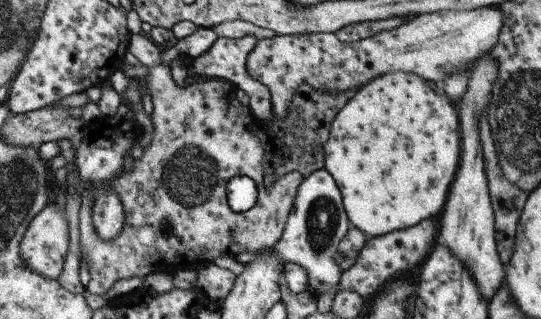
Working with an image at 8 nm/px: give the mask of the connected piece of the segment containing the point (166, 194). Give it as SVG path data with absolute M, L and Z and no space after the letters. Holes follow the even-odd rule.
M143 33L128 35L127 51L138 59L141 66L146 68L146 76L144 76L142 80L145 83L145 88L147 89L150 98L152 99L153 108L152 114L150 114L149 117L152 122L152 140L150 140L150 144L148 144L148 146L142 149L142 156L140 156L138 160L133 160L132 168L130 168L128 172L122 169L122 172L119 175L114 176L113 179L109 180L109 188L105 188L106 191L110 190L113 194L118 196L119 202L121 203L122 213L124 214L121 232L114 239L104 241L96 235L91 222L91 193L95 192L95 188L91 187L90 183L86 183L85 187L81 188L81 204L78 212L77 256L80 263L84 262L87 272L89 273L89 282L85 287L85 291L90 295L104 294L104 292L113 285L113 282L118 279L126 279L132 276L142 277L143 275L146 276L154 271L160 271L175 276L180 270L198 271L204 266L209 267L210 262L213 262L214 259L225 255L236 256L238 253L242 253L244 251L256 253L260 250L270 249L281 238L288 214L291 212L293 206L296 190L303 182L303 177L297 171L291 171L290 173L285 173L283 176L276 177L275 181L271 185L265 187L263 184L265 174L262 166L265 158L265 150L262 148L263 145L260 144L260 140L249 129L249 125L254 121L254 118L250 116L250 107L242 107L239 104L239 101L235 96L237 89L234 85L221 79L204 79L194 77L193 79L187 79L183 86L178 86L178 84L172 80L169 64L160 60L162 51ZM243 175L249 177L254 182L257 191L257 198L254 205L249 210L234 213L228 207L225 198L225 187L230 178L240 177Z

